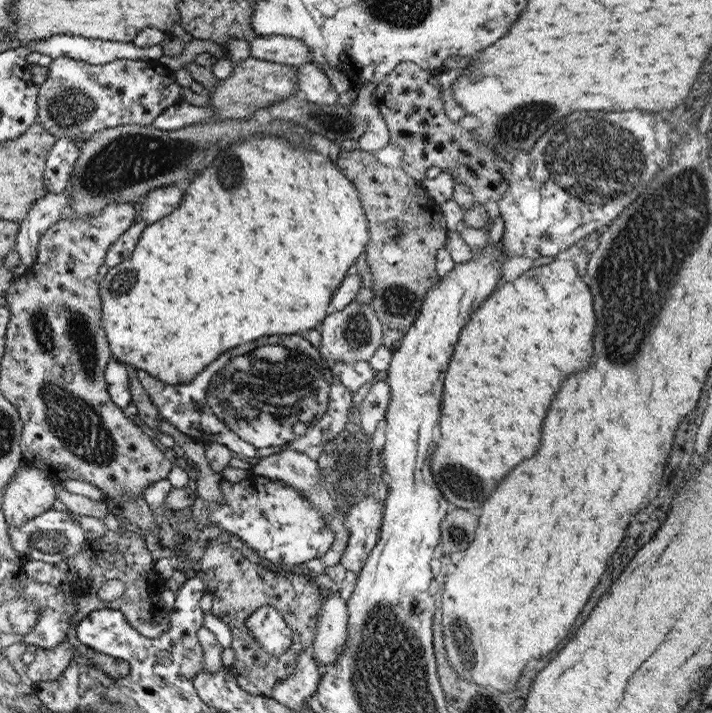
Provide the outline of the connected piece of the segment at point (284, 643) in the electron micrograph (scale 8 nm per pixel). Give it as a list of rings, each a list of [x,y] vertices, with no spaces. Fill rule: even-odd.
[[[270,604],[257,608],[244,623],[254,640],[260,642],[260,645],[274,656],[279,657],[285,653],[293,642],[291,628],[277,608]]]

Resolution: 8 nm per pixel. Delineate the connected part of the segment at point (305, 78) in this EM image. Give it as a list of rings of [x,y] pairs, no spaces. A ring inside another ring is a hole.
[[[304,63],[298,68],[297,88],[302,96],[321,106],[338,104],[336,88],[332,86],[330,78],[316,65]]]

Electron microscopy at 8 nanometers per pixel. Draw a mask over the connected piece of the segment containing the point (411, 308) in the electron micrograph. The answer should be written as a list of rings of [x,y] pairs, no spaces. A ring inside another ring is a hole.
[[[342,148],[334,163],[356,185],[362,199],[370,235],[365,248],[372,274],[372,301],[368,306],[380,320],[386,348],[395,351],[420,313],[426,293],[443,278],[436,272],[436,256],[448,243],[446,221],[421,181],[403,169],[384,166],[370,151]]]

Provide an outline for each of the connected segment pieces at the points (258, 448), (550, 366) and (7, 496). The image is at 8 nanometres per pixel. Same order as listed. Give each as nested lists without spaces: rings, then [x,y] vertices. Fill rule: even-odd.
[[[282,345],[227,352],[188,384],[168,384],[144,370],[138,370],[137,377],[159,414],[179,431],[199,444],[222,444],[240,456],[264,459],[285,450],[294,450],[318,462],[325,448],[322,444],[345,435],[346,423],[353,416],[353,396],[330,369],[324,370],[324,362],[320,362],[321,353],[316,354],[316,350],[291,350]]]
[[[555,259],[551,263],[542,264],[538,262],[535,266],[522,275],[518,276],[514,282],[501,282],[497,287],[480,303],[480,306],[472,313],[470,322],[464,326],[464,330],[460,332],[458,344],[454,348],[454,354],[450,358],[450,366],[446,370],[446,378],[444,378],[444,390],[442,390],[442,418],[440,418],[440,432],[442,438],[438,442],[438,448],[434,450],[430,468],[432,468],[432,476],[434,482],[438,485],[442,495],[450,502],[452,508],[460,508],[470,510],[478,508],[486,502],[486,498],[490,498],[492,490],[502,482],[502,478],[514,468],[518,466],[522,460],[530,458],[540,444],[540,434],[542,434],[542,422],[546,418],[546,410],[556,394],[556,390],[560,390],[560,382],[564,380],[564,374],[572,374],[574,370],[580,370],[588,364],[588,358],[592,356],[592,334],[595,331],[595,312],[593,307],[593,298],[588,285],[582,281],[576,268],[575,260]]]
[[[23,464],[12,476],[3,497],[7,525],[20,525],[57,507],[56,483],[43,471]]]

